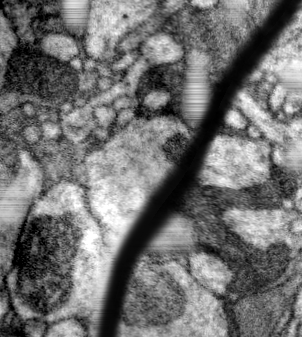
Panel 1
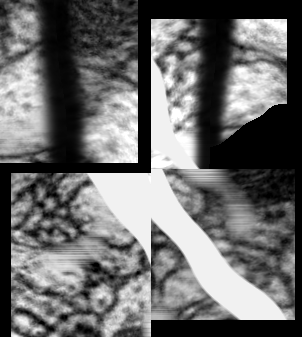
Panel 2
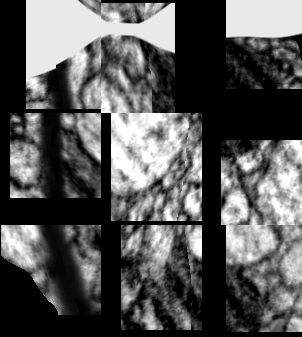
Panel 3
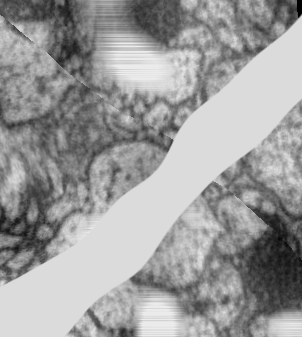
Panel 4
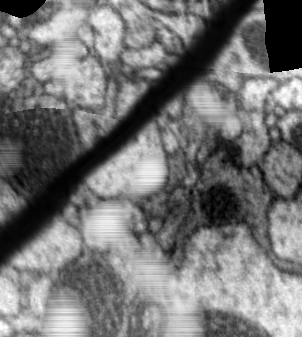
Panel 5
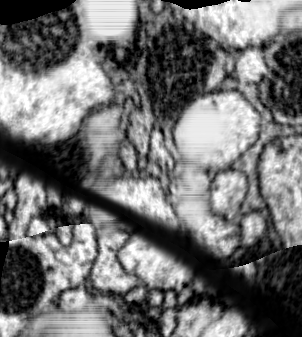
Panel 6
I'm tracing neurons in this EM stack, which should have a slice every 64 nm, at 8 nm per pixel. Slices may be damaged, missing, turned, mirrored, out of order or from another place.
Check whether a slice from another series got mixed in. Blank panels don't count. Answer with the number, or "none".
1

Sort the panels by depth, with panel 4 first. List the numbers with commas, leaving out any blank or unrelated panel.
4, 3, 5, 2, 6

